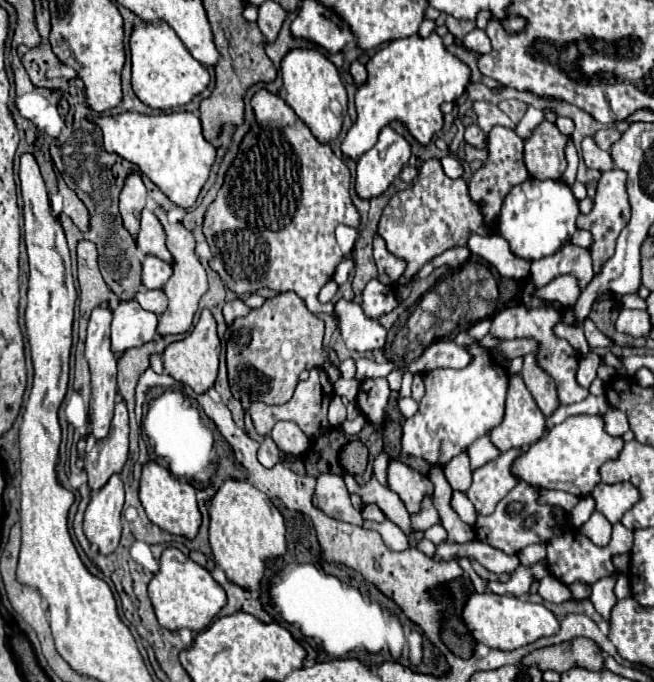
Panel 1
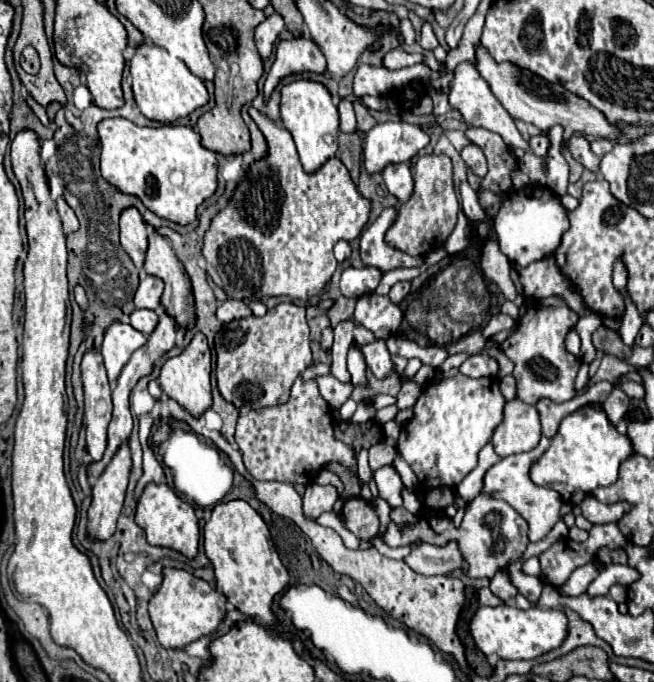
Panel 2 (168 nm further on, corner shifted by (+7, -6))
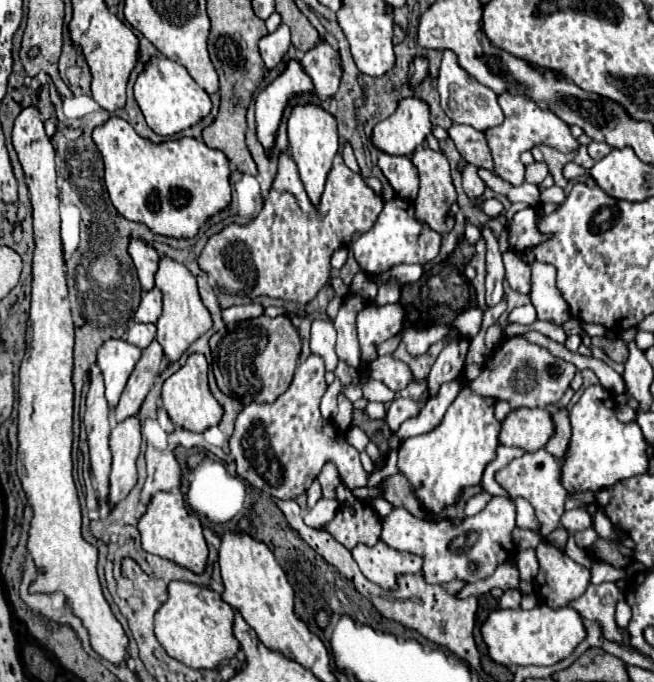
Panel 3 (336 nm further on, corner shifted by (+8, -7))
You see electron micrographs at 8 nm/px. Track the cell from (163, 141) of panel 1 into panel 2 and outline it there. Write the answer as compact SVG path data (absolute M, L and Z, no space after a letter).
M104 119L98 123L102 143L100 169L104 179L120 191L138 195L156 215L188 225L196 219L196 207L216 191L218 159L200 145L200 135L184 125L138 127L128 119Z

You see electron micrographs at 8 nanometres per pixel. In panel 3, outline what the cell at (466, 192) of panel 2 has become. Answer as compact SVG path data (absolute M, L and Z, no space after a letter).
M489 228L483 230L483 236L487 240L487 278L485 278L485 302L487 306L495 306L503 298L503 280L505 280L505 268L501 262L501 250L499 244Z

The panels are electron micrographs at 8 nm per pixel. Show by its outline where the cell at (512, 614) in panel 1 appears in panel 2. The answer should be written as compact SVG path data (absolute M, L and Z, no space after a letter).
M512 605L498 607L478 607L470 619L470 635L474 637L478 649L484 655L498 655L500 659L534 659L542 653L556 649L568 631L568 619L564 611L530 607L522 611Z

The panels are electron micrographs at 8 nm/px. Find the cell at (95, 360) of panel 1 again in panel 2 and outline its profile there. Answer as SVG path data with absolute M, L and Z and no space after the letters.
M92 347L82 357L84 383L84 423L86 449L94 461L102 459L106 449L106 427L112 417L112 399L106 369L98 347Z

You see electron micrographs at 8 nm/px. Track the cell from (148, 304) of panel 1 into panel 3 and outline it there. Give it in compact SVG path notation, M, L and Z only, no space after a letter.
M133 324L129 330L127 330L127 334L125 334L125 340L129 342L129 344L133 344L133 346L137 346L137 348L147 348L151 342L153 342L153 338L155 338L155 332L157 332L157 328L153 326L153 324Z

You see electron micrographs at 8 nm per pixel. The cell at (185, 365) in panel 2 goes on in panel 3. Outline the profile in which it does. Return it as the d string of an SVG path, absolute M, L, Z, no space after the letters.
M191 354L181 370L177 370L171 378L165 380L161 392L163 408L167 410L171 422L189 432L205 432L211 426L217 426L223 416L223 406L213 398L207 386L207 360L203 354Z

